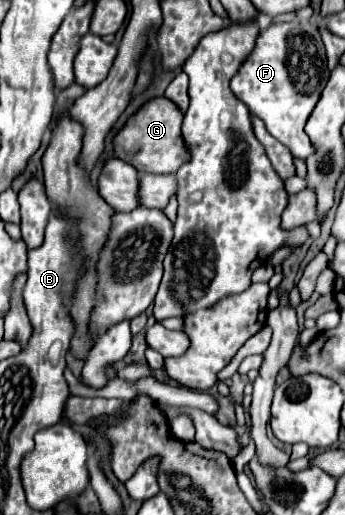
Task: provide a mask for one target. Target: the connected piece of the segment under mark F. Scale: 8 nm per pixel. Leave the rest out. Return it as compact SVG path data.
M284 22L260 32L254 52L232 78L230 88L234 96L248 106L250 114L258 116L266 124L266 130L284 144L294 158L306 160L316 150L304 132L304 124L312 114L326 80L326 54L318 26L308 22Z

